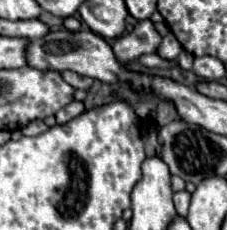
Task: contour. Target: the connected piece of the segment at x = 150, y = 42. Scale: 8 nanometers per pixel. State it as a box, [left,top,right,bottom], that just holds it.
[113,20,161,64]

